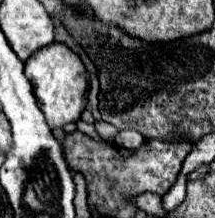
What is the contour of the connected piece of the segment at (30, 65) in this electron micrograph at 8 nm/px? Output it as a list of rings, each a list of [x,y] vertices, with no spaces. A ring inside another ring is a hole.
[[[53,42],[41,48],[25,62],[25,76],[33,84],[33,94],[49,128],[63,128],[69,122],[77,122],[87,106],[87,72],[83,62],[65,44]]]

